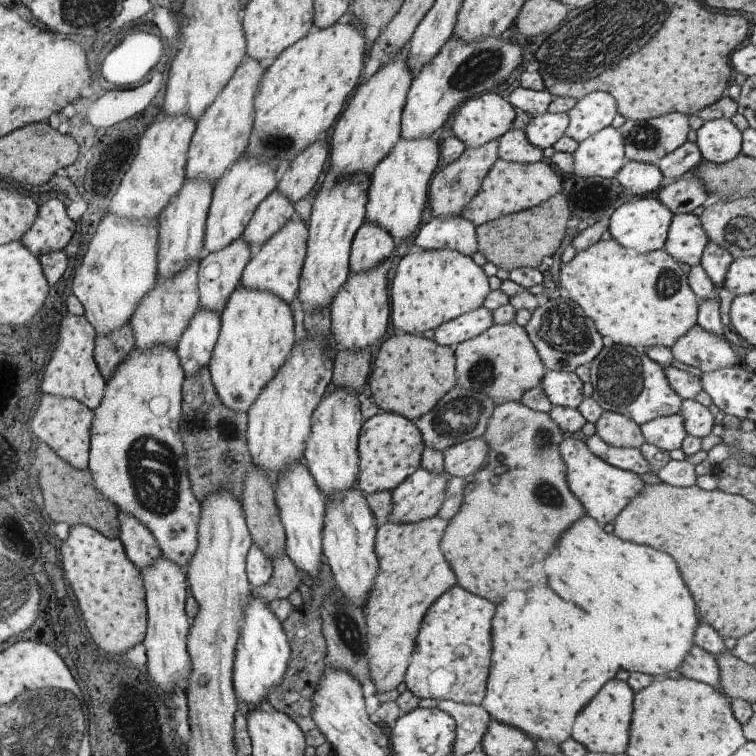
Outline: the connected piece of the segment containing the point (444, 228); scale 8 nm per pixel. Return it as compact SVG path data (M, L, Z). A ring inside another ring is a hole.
M440 216L418 230L415 245L422 250L457 250L470 257L479 251L478 227L462 216Z

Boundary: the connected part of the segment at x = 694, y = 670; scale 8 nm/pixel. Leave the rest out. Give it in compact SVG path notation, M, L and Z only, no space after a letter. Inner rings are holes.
M692 645L684 662L677 670L684 677L704 682L708 686L720 690L720 675L716 658L698 645Z

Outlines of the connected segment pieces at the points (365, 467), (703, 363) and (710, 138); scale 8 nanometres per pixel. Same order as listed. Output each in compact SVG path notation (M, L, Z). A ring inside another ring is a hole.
M380 412L364 422L358 441L359 480L356 487L364 495L378 491L393 491L411 477L420 466L420 454L426 448L422 444L422 431L414 421L404 415Z
M700 324L672 344L673 357L682 364L700 368L702 373L716 372L743 363L736 347L724 335L710 334Z
M719 118L706 121L697 130L697 145L703 160L730 162L741 153L743 132L730 119Z

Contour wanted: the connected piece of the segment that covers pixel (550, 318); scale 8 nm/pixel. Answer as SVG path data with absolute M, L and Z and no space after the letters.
M560 295L557 299L541 300L538 308L531 311L530 321L523 326L538 348L548 371L575 372L579 366L586 366L600 354L604 344L602 335L596 330L592 318L582 312L576 302Z

